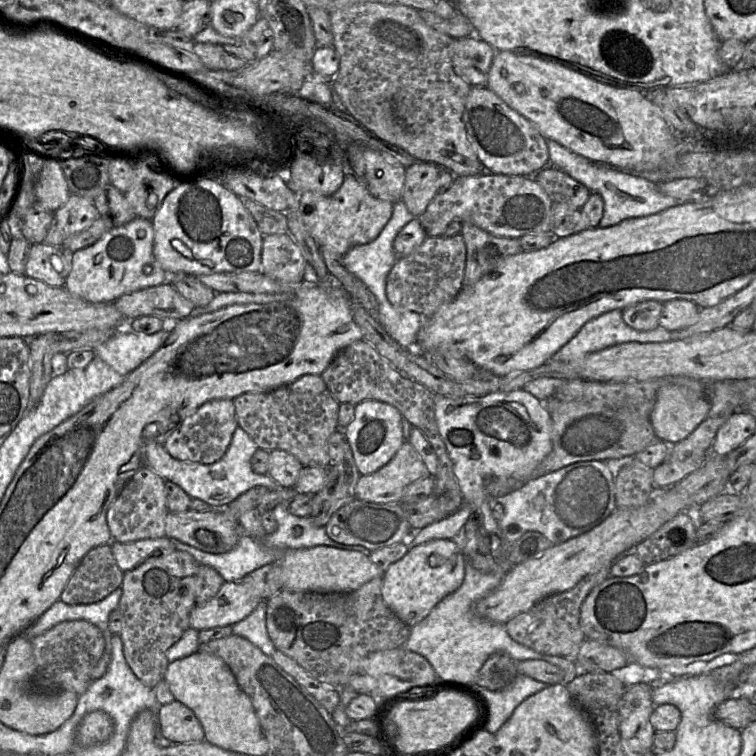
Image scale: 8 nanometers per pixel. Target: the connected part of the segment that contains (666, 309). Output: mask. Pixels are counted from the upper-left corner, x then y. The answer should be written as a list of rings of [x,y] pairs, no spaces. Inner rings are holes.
[[[673,299],[663,303],[659,326],[668,331],[676,331],[696,323],[701,308],[694,302]]]

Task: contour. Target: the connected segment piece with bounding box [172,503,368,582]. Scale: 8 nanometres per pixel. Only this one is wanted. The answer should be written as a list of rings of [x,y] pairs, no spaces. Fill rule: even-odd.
[[[279,503],[272,510],[277,522],[277,530],[268,534],[263,542],[248,535],[242,534],[234,549],[222,554],[211,554],[197,548],[172,540],[176,550],[189,553],[200,564],[207,565],[216,570],[225,582],[240,582],[245,576],[267,564],[276,562],[280,554],[290,549],[309,549],[316,546],[335,547],[343,550],[360,552],[368,555],[367,548],[360,545],[346,545],[333,541],[326,534],[325,527],[316,526],[310,517],[298,517],[288,511],[288,503]]]

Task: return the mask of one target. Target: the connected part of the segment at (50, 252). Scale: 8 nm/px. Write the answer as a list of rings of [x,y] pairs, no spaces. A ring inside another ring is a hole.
[[[31,244],[30,254],[25,267],[25,275],[40,280],[52,287],[64,287],[71,271],[61,247]]]

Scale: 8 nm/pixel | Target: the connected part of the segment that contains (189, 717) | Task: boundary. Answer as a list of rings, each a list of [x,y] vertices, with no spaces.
[[[178,700],[160,705],[157,710],[158,735],[174,744],[205,740],[203,727],[195,713]]]

